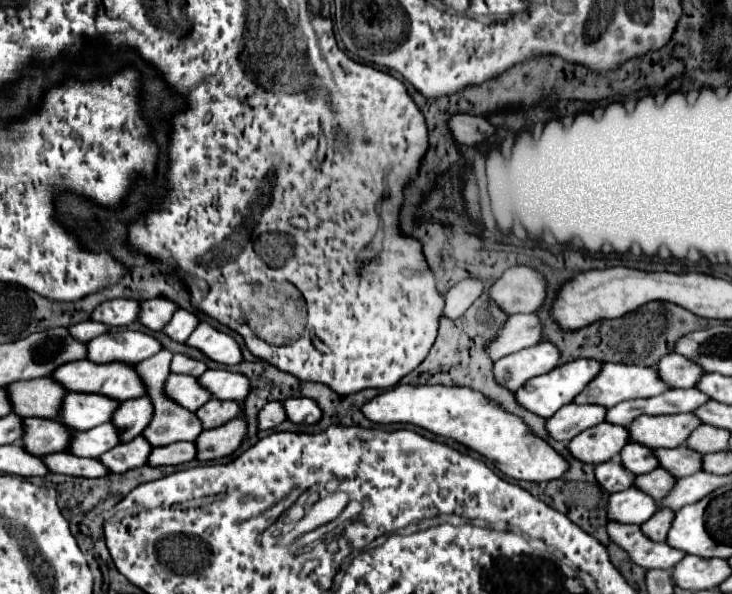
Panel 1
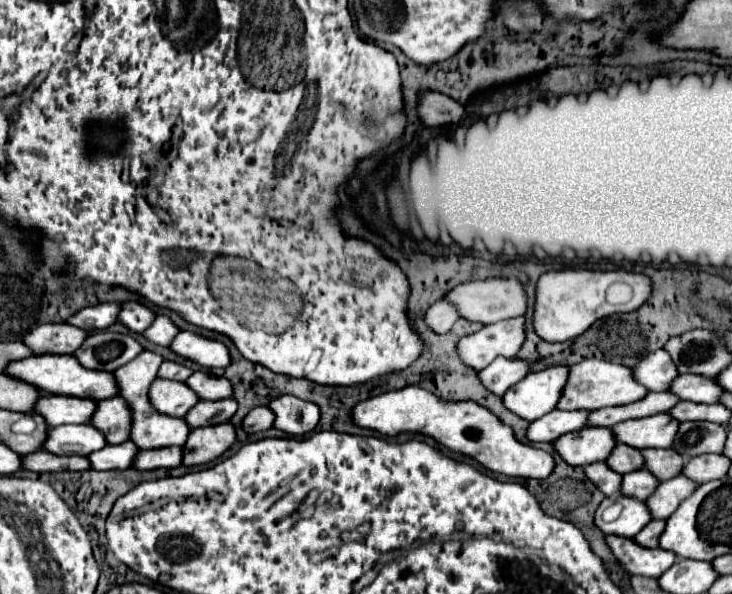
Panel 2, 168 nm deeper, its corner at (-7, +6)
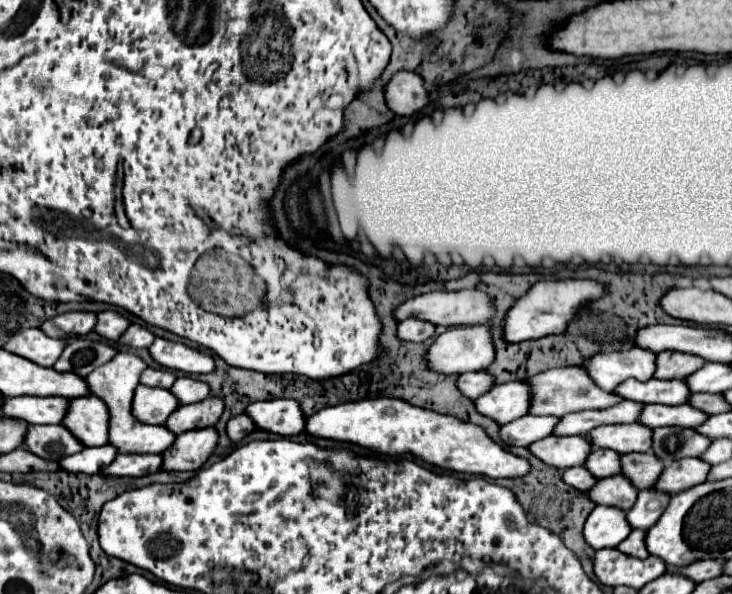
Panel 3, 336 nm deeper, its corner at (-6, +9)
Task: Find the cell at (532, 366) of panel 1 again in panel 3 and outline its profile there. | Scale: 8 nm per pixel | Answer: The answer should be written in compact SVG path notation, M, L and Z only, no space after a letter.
M467 372L457 378L457 388L465 398L475 400L479 394L483 394L483 390L491 388L491 378L487 378L483 372Z

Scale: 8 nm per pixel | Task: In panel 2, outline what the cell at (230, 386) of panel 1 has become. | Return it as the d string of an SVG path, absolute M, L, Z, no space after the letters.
M196 371L192 377L186 381L188 387L192 387L200 399L216 401L216 399L226 399L232 397L234 389L230 381L224 381L224 377L216 377L208 371Z

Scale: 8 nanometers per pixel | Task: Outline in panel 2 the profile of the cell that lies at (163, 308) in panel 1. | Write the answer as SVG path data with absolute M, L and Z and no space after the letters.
M138 301L124 303L120 317L118 317L120 323L124 323L128 329L132 329L136 333L146 331L148 325L152 325L152 319L156 319L156 313Z

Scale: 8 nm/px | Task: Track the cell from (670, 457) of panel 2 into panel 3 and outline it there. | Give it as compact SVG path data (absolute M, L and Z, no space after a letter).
M623 454L621 456L621 474L637 488L645 490L655 484L663 470L663 464L659 458L653 458L653 454Z

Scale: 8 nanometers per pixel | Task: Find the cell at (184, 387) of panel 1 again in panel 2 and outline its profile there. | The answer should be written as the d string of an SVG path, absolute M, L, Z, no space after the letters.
M156 379L150 389L150 401L156 405L160 413L168 413L172 417L184 417L196 403L196 393L182 381Z

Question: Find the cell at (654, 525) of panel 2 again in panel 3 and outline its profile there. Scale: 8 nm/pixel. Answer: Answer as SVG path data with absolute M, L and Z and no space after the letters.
M633 530L633 532L617 546L617 550L623 552L623 554L627 554L627 556L633 556L633 558L647 558L649 554L647 554L647 548L643 546L643 534L645 534L645 532L641 532L641 530Z

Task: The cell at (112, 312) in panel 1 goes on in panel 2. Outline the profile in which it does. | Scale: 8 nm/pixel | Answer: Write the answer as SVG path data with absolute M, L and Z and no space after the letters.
M98 303L94 307L86 307L78 311L74 317L68 319L68 323L88 331L106 329L118 321L120 309L122 309L122 303Z

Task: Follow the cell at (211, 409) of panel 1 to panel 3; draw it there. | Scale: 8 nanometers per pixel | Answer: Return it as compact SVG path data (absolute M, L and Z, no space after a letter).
M205 398L199 404L179 406L165 422L167 430L173 434L183 434L187 430L199 430L215 426L219 414L223 412L223 402L219 398Z

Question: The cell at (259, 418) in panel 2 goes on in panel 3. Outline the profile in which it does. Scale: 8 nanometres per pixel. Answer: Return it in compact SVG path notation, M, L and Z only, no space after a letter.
M239 414L239 416L233 416L229 422L227 422L227 436L231 442L239 442L243 440L249 432L255 430L255 424L249 416L245 414Z

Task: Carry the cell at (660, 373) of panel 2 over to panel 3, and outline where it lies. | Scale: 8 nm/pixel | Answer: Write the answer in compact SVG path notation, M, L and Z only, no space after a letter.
M631 348L625 352L599 352L599 354L593 354L589 360L585 360L583 368L587 370L587 376L601 390L611 392L615 386L619 386L627 378L635 378L641 382L649 380L653 376L653 370L655 370L655 354L647 354L647 350L639 350L639 348Z

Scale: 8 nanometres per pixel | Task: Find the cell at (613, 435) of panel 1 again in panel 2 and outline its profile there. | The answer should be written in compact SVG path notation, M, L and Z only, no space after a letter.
M584 427L554 441L556 451L570 465L588 465L606 461L616 447L616 437L608 427Z

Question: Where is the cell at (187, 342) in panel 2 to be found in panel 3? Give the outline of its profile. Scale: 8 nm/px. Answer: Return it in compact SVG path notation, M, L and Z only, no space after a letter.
M155 338L155 342L149 346L149 352L151 358L167 370L179 370L185 374L209 374L215 368L211 356L165 338Z

